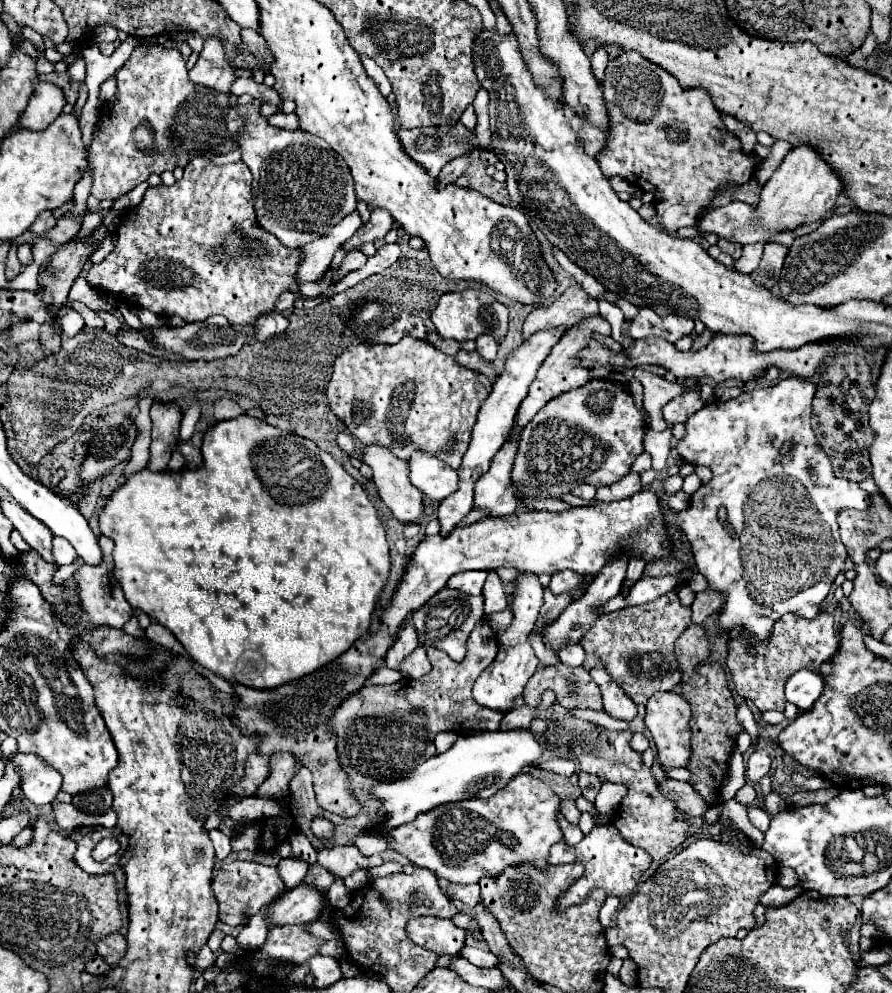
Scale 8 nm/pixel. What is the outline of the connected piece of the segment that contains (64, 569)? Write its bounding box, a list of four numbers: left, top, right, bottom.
[53,557,84,585]

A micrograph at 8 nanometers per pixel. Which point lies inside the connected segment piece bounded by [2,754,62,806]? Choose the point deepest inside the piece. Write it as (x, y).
(40, 783)

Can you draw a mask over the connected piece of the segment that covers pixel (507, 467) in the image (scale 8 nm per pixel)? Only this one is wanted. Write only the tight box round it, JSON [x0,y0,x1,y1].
[474,432,520,516]

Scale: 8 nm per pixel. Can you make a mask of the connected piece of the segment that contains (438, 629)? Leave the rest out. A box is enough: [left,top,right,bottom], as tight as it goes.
[412,588,482,660]

